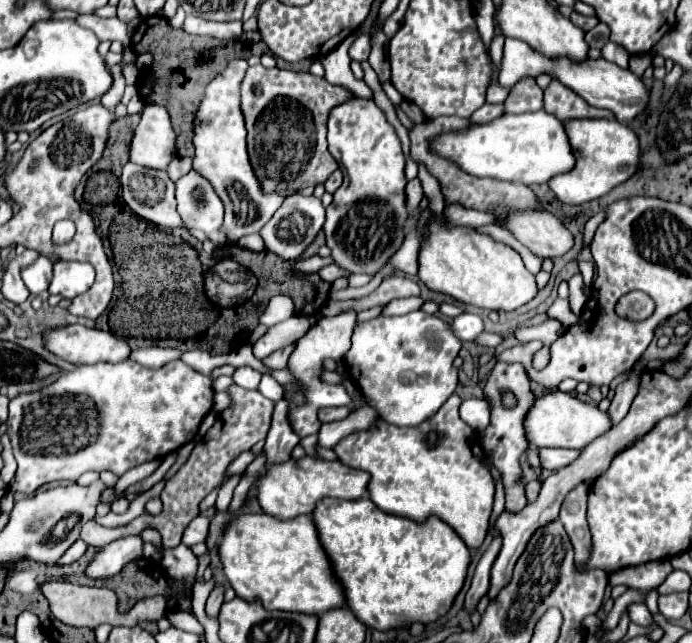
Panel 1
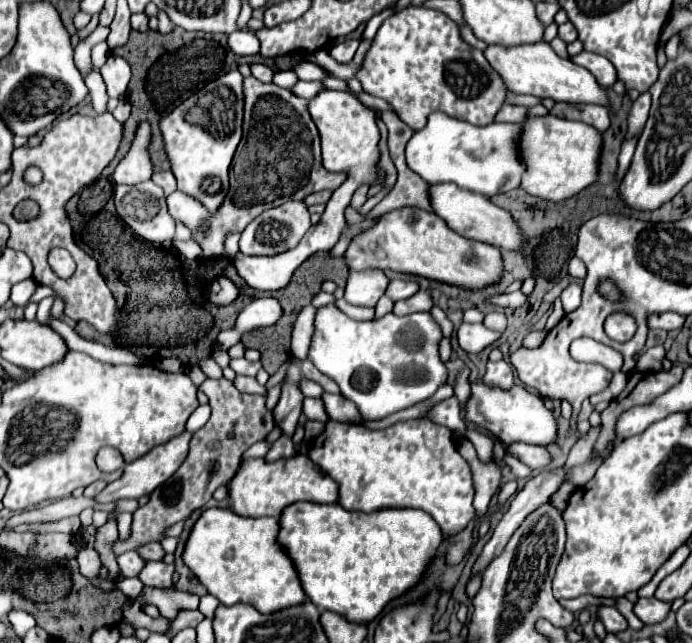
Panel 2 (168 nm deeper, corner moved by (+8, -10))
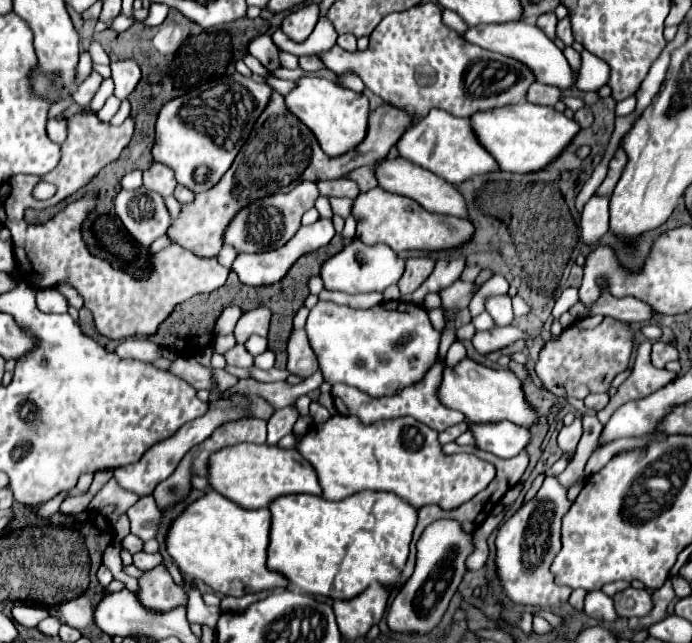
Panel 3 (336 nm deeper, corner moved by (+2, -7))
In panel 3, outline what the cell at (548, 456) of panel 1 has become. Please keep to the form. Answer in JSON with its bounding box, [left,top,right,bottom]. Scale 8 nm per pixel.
[469,421,529,459]

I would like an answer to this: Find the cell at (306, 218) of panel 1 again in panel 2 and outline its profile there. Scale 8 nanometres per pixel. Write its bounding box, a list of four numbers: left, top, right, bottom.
[239,202,311,256]

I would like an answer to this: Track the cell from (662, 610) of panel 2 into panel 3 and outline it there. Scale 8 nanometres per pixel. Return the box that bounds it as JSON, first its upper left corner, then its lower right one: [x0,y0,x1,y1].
[613,587,653,617]

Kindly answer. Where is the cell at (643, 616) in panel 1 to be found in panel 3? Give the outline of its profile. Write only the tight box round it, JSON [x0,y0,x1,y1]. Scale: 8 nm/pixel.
[585,591,615,621]

